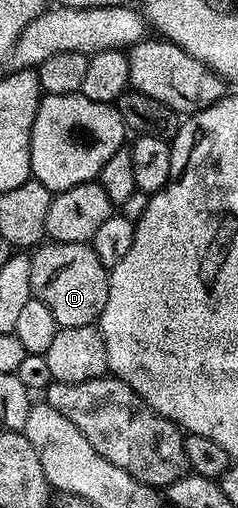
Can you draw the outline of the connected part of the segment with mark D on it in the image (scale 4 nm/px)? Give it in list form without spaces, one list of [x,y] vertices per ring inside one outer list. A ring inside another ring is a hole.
[[[50,241],[33,250],[30,258],[30,292],[48,311],[52,311],[52,319],[63,329],[68,327],[84,327],[94,325],[104,311],[104,303],[108,303],[108,283],[110,274],[108,266],[100,263],[93,244],[60,243]]]

